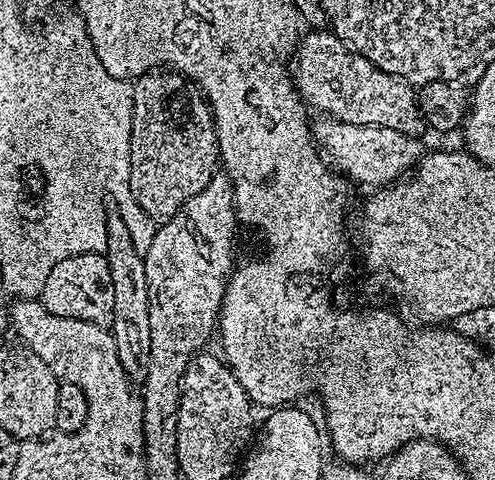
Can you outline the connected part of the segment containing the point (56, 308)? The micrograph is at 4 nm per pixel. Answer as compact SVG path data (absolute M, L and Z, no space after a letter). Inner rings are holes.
M88 252L67 258L47 274L40 285L39 299L48 312L59 318L75 318L102 326L108 325L115 310L115 290L108 259L100 252Z

